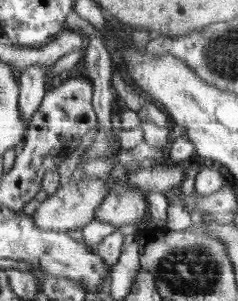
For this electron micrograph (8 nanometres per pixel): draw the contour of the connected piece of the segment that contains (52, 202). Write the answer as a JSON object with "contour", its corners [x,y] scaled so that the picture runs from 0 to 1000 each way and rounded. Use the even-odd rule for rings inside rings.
{"contour":[[[349,595],[290,601],[282,615],[244,621],[239,635],[176,671],[139,708],[147,741],[210,774],[282,771],[298,761],[353,757],[399,731],[408,698],[441,674],[466,641],[450,601],[433,595]]]}

